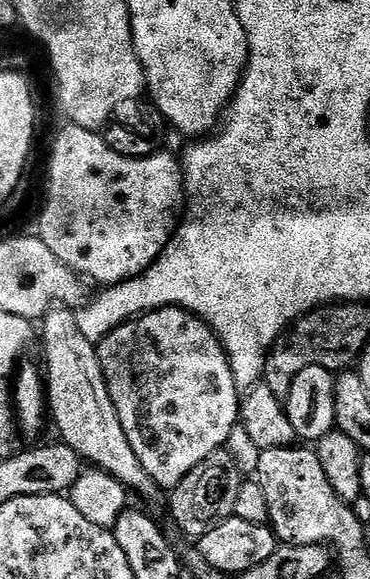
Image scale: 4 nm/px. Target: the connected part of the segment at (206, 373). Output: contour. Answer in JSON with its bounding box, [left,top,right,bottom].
[97,305,241,491]

